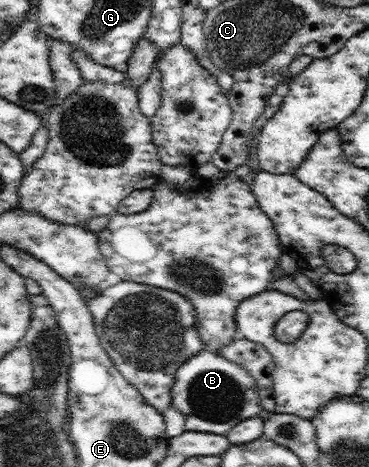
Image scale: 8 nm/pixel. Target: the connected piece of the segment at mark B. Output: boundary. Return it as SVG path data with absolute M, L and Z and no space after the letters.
M204 348L177 369L171 389L175 409L184 415L186 431L226 436L238 423L264 411L255 391L255 378L241 364L229 361L220 353Z

